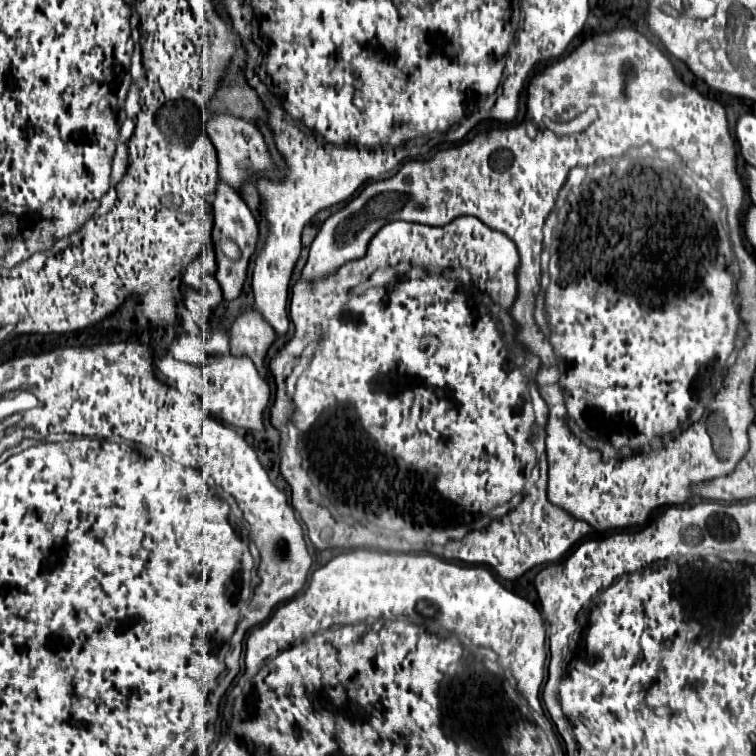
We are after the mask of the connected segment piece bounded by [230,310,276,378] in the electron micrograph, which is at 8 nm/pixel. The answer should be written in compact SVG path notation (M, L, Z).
M256 310L242 312L230 330L230 350L234 356L248 356L262 378L268 378L268 368L264 364L266 354L276 340L274 330L270 330L270 324L262 320L262 316Z

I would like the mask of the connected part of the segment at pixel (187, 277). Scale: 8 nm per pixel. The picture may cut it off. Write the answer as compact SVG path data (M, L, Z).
M192 262L192 264L186 268L186 272L182 274L182 280L184 280L184 284L190 286L190 288L200 288L200 280L202 280L202 276L204 276L202 266Z

